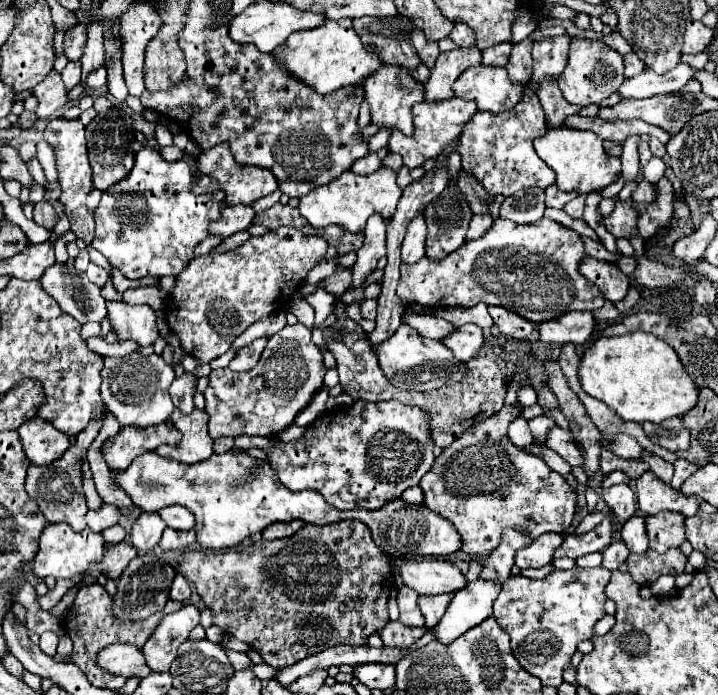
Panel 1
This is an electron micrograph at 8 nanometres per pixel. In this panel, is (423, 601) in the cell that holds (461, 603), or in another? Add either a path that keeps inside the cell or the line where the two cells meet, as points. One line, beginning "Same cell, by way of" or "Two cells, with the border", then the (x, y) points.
Two cells, with the border (433, 629), (442, 619), (448, 604), (452, 602), (454, 592)

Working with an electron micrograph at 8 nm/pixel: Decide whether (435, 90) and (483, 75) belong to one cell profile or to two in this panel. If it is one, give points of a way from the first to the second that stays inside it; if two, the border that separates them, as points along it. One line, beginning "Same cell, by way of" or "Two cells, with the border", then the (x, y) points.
Two cells, with the border (455, 97), (452, 84), (460, 77), (462, 72), (482, 63)

